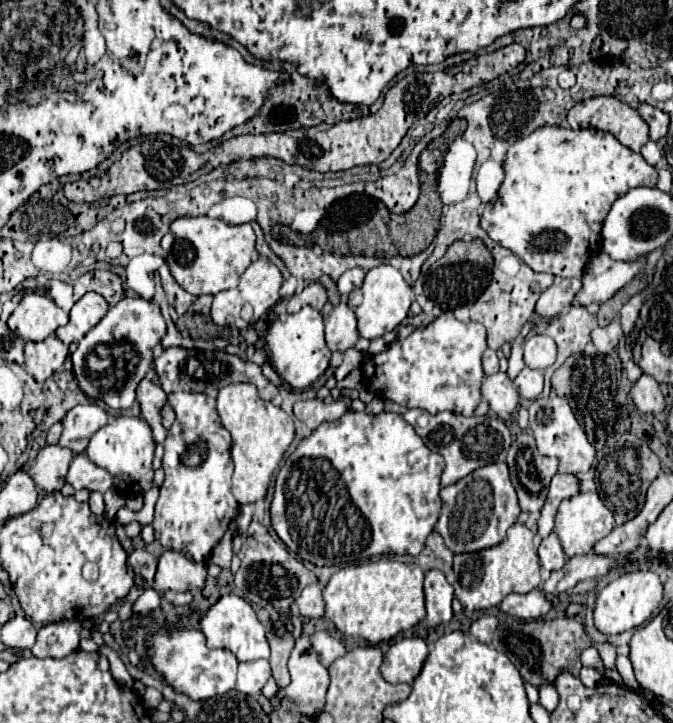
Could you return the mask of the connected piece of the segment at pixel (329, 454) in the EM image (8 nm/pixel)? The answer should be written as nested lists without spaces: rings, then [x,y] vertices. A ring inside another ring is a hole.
[[[347,410],[337,422],[327,422],[321,424],[317,430],[313,430],[313,434],[305,440],[299,442],[297,450],[285,460],[285,464],[281,466],[279,474],[277,474],[277,482],[275,482],[275,496],[271,502],[271,524],[277,532],[277,536],[285,542],[285,546],[295,552],[297,556],[301,556],[303,560],[315,564],[315,566],[347,566],[371,556],[381,556],[381,554],[407,554],[407,556],[417,556],[423,546],[427,536],[431,534],[439,512],[441,512],[441,498],[439,498],[439,478],[443,472],[443,456],[439,456],[437,452],[431,452],[423,440],[415,434],[415,430],[411,428],[411,424],[407,424],[403,420],[401,414],[393,414],[393,412],[381,412],[377,416],[369,416],[365,412],[353,412]]]

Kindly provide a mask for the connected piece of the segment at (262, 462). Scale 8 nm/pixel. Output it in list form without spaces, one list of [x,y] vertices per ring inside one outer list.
[[[229,384],[219,390],[217,412],[223,426],[233,436],[231,456],[235,462],[233,474],[233,496],[239,504],[251,504],[263,500],[271,482],[273,472],[277,470],[283,454],[295,438],[293,420],[271,402],[265,402],[255,392],[253,384]]]

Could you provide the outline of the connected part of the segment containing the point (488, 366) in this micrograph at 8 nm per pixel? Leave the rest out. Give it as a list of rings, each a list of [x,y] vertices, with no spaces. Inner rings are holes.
[[[487,348],[483,354],[483,370],[487,376],[499,372],[499,358],[497,358],[495,350],[491,350],[491,348]]]

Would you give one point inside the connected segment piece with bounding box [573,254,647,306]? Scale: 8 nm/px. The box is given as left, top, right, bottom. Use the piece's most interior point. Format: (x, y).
(605, 276)

